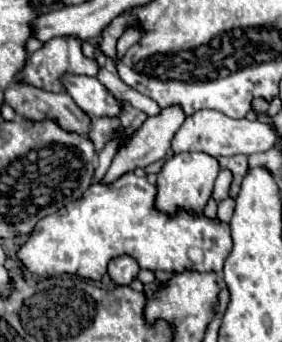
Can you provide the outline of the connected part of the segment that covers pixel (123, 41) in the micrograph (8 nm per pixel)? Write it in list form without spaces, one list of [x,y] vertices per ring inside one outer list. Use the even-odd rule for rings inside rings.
[[[127,29],[127,31],[121,35],[121,39],[117,41],[117,55],[123,57],[125,51],[139,41],[139,37],[141,37],[141,33],[139,33],[137,29]]]

